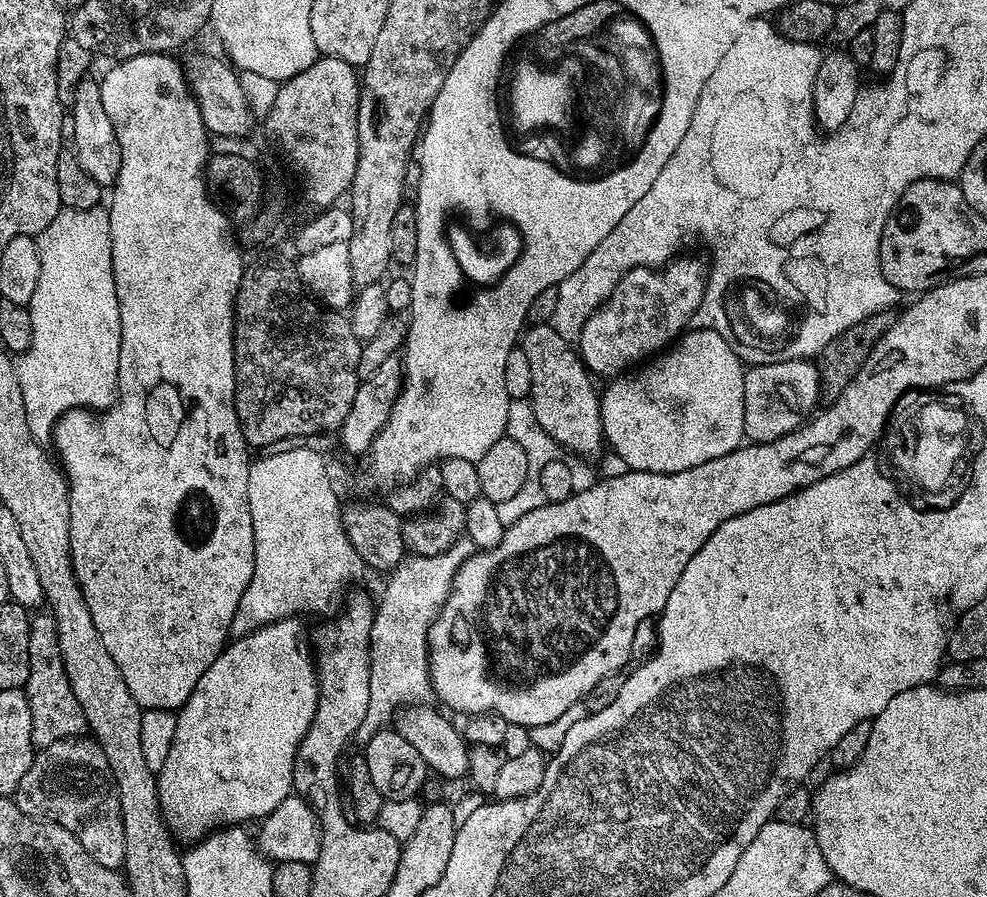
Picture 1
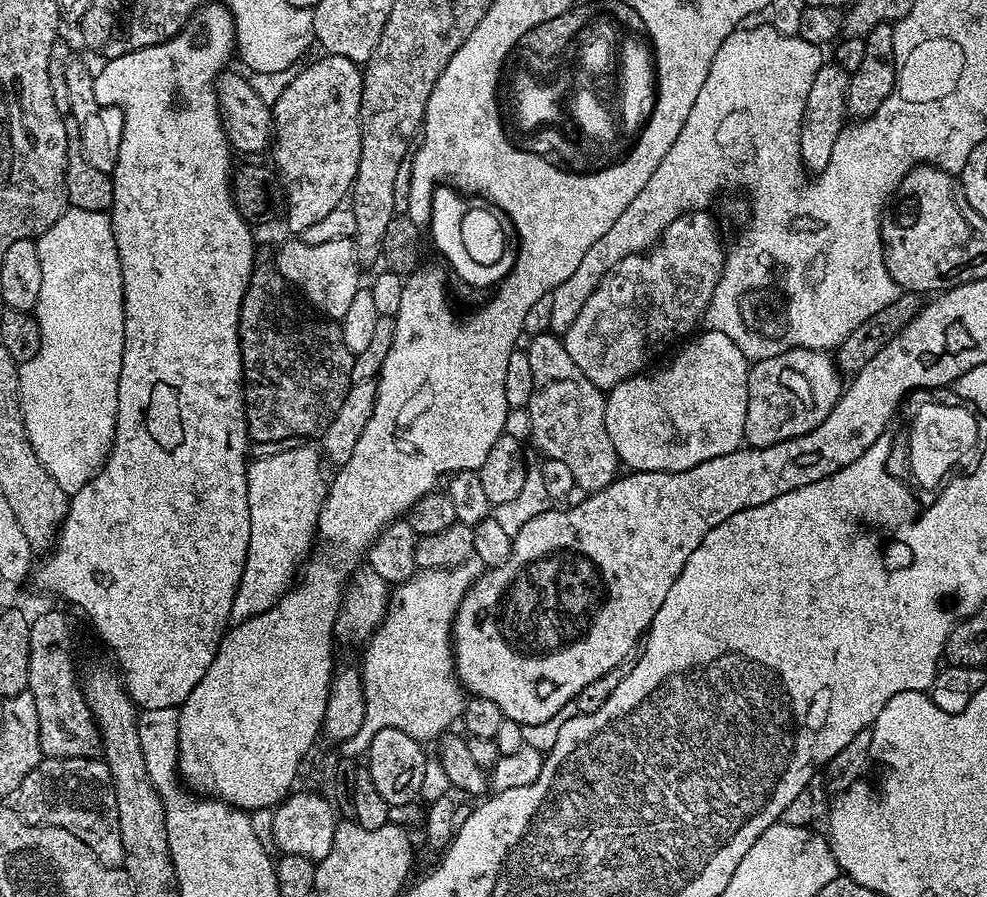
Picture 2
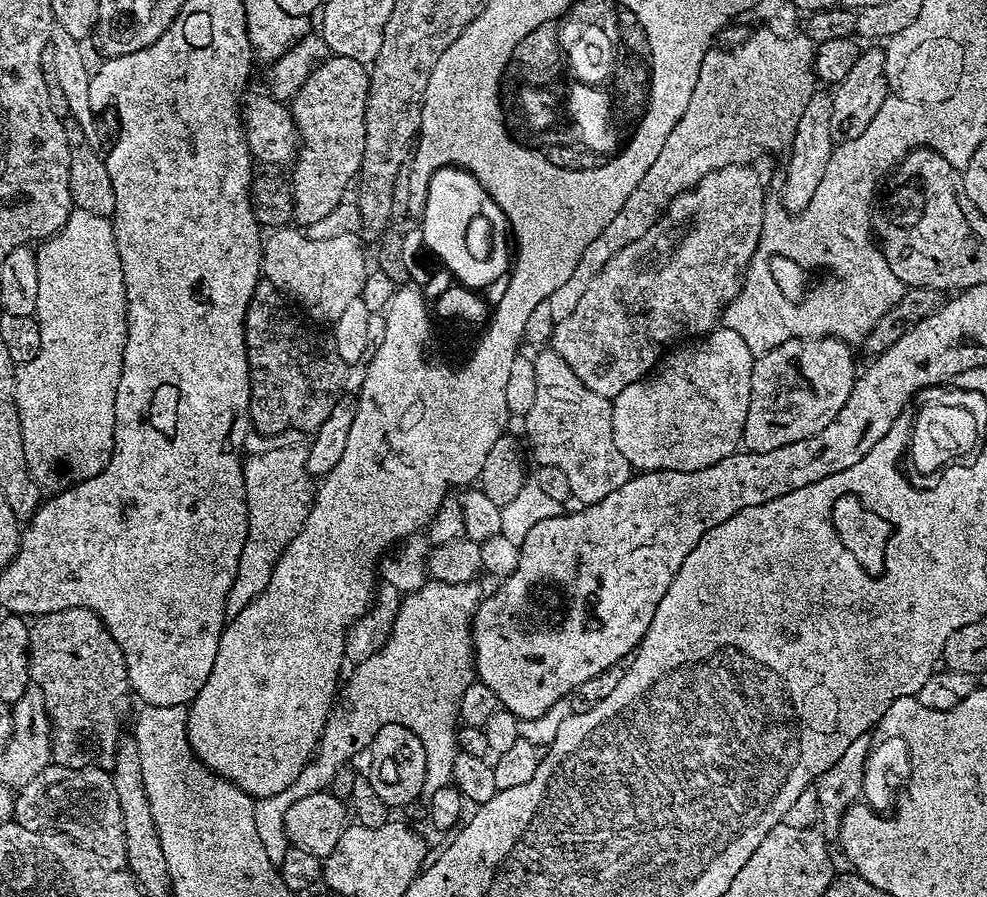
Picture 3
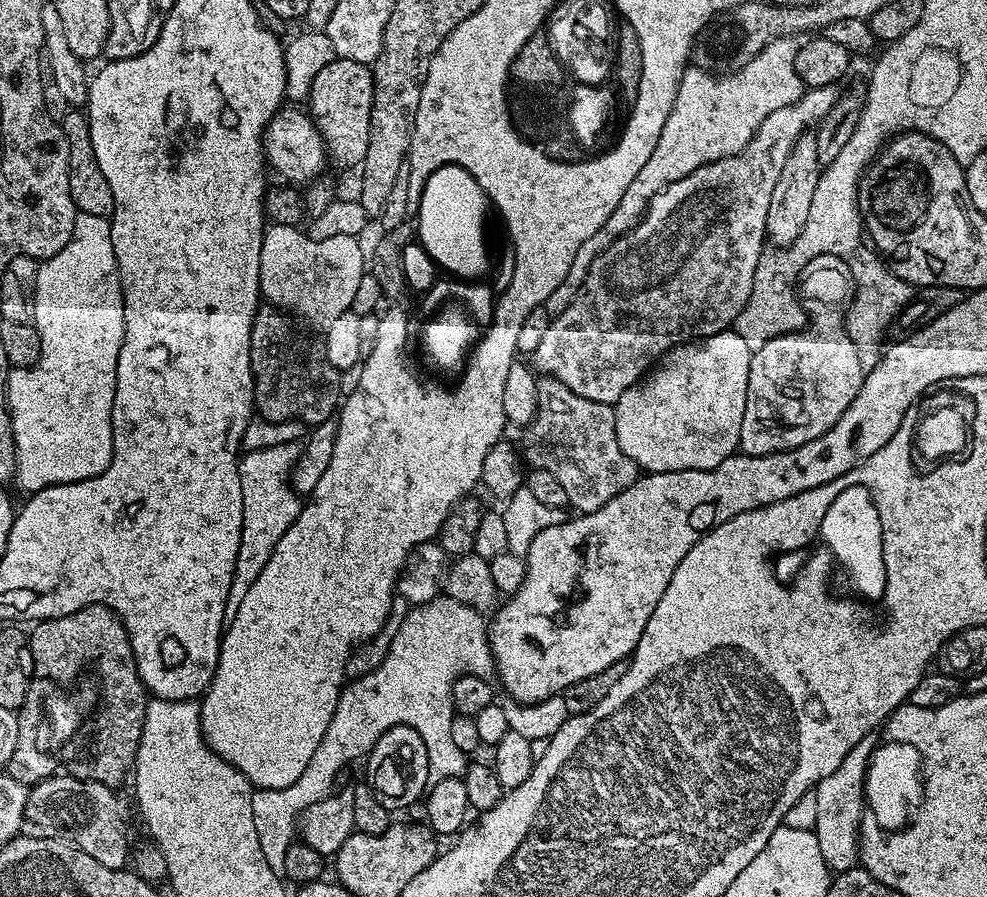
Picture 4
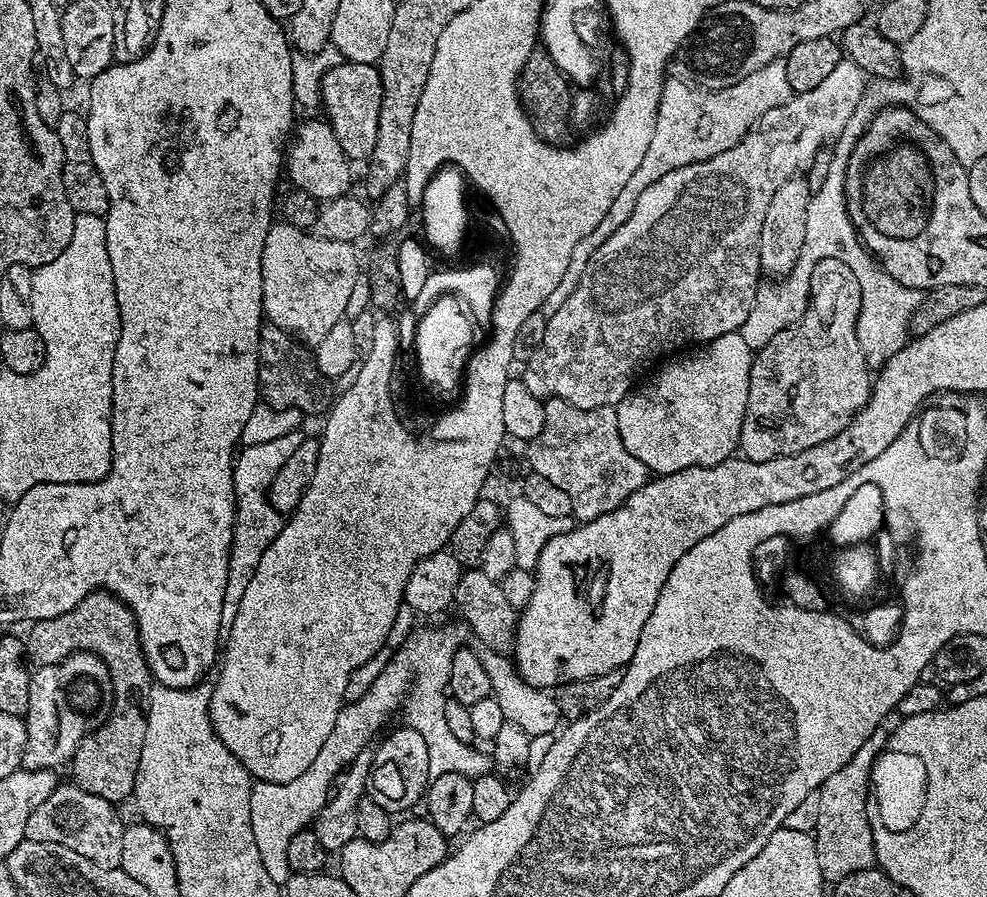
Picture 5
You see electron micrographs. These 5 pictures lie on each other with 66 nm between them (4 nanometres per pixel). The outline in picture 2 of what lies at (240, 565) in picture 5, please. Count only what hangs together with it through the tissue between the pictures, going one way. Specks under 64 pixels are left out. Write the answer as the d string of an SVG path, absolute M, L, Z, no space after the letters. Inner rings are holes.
M307 446L282 450L282 454L258 456L249 463L250 546L244 573L230 606L230 621L233 625L246 622L251 616L274 607L276 601L288 591L298 569L313 551L318 536L316 523L326 495L326 476L324 480L320 464L321 453Z

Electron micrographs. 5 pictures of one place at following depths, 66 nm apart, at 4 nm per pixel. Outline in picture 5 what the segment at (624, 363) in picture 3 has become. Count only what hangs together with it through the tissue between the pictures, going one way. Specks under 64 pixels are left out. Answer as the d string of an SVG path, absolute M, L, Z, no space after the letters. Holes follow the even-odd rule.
M841 58L829 77L825 78L818 86L814 86L814 90L795 93L791 98L785 99L782 106L774 106L770 110L766 110L766 114L762 114L762 118L758 118L752 129L738 143L730 146L730 150L722 150L722 154L709 160L694 162L690 166L682 166L678 170L670 170L670 174L662 174L662 178L658 178L658 182L646 186L646 190L642 190L642 195L638 197L638 202L634 206L630 218L626 218L626 222L622 222L622 226L618 226L618 230L614 230L614 234L610 234L610 238L606 238L606 242L602 242L602 246L598 246L598 250L594 250L590 262L586 262L586 270L582 274L582 278L578 282L578 286L574 286L570 298L566 298L566 302L562 302L562 306L558 306L558 310L554 310L554 314L548 317L542 346L538 346L538 350L534 350L532 357L523 365L522 379L526 390L530 390L530 394L534 394L539 400L545 401L549 396L553 396L562 398L579 408L615 406L619 404L621 398L632 391L637 383L636 375L643 368L651 369L665 354L671 353L673 350L684 350L689 346L703 346L714 338L722 338L722 334L739 332L740 327L746 322L746 318L750 318L750 310L756 301L756 289L762 283L760 259L758 258L758 234L762 234L762 218L766 218L766 209L770 206L770 198L774 198L774 190L778 190L778 186L782 186L782 182L786 182L791 176L807 169L814 154L847 129L848 123L861 107L866 95L864 83L866 83L866 77L863 70L852 60Z

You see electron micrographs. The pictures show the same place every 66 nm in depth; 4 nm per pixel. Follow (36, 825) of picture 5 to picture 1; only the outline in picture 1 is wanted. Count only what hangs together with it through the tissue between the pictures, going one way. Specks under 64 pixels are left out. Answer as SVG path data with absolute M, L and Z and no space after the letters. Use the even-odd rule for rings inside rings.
M59 740L54 746L37 751L32 757L30 770L22 774L22 782L16 787L14 799L22 814L70 830L70 834L74 834L74 838L78 838L78 842L82 842L84 849L102 866L119 869L123 865L126 842L122 834L122 806L118 802L118 790L106 762L106 754L102 754L95 740Z

